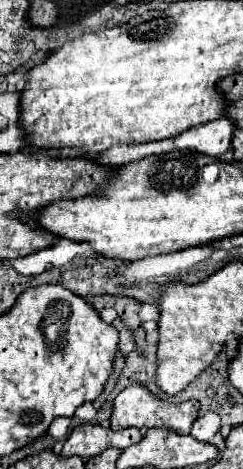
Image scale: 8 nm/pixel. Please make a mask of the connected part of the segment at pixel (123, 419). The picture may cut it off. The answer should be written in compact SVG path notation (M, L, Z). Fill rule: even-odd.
M130 384L114 400L110 428L112 430L122 430L122 428L130 428L130 426L144 428L144 430L146 428L168 428L178 434L190 434L190 428L192 428L194 420L198 418L198 412L200 412L200 406L196 400L174 404L174 402L166 402L166 400L156 398L150 390L144 388L144 384Z

